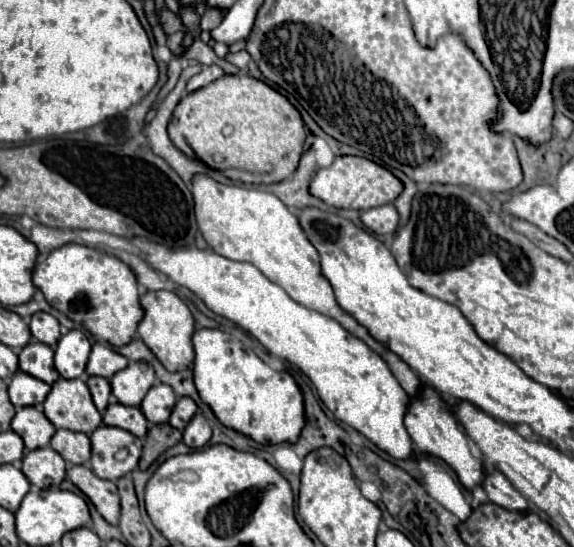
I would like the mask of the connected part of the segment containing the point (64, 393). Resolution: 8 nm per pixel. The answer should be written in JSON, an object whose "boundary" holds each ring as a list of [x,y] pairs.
{"boundary":[[[59,378],[43,402],[43,412],[57,428],[67,428],[73,432],[91,434],[103,424],[87,384],[79,378]]]}

